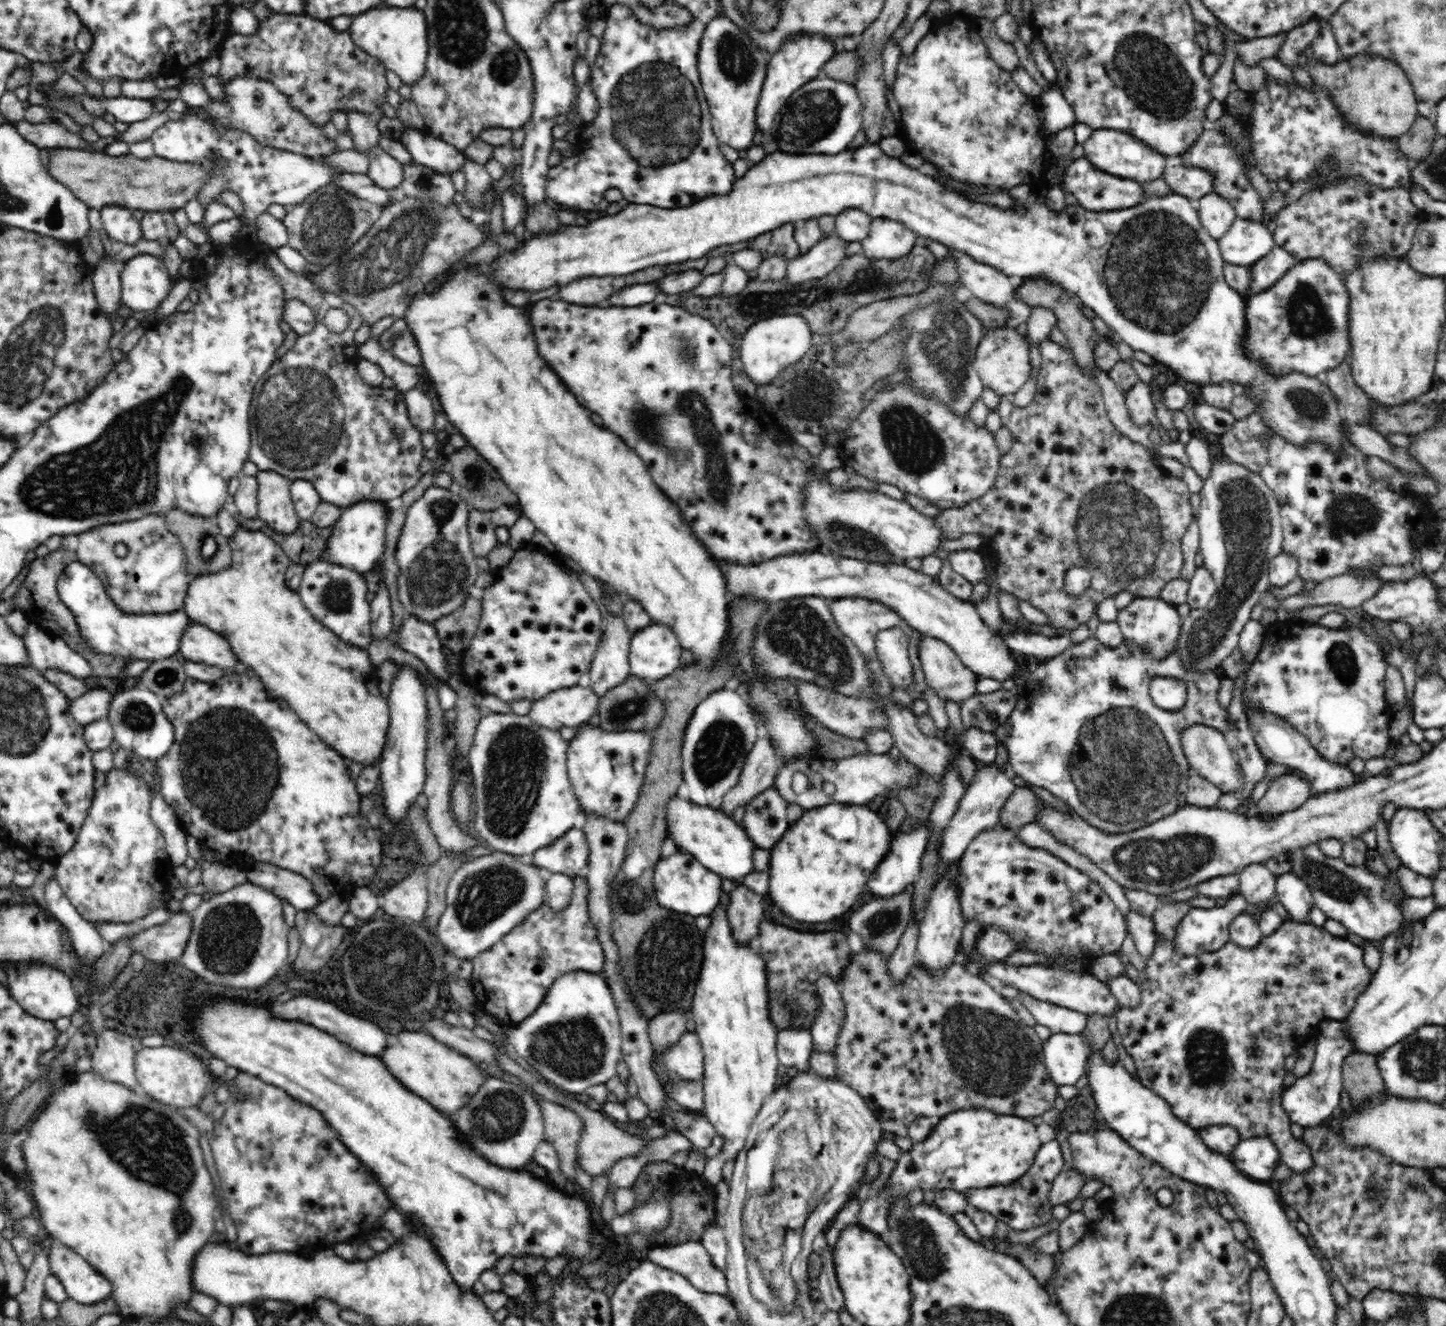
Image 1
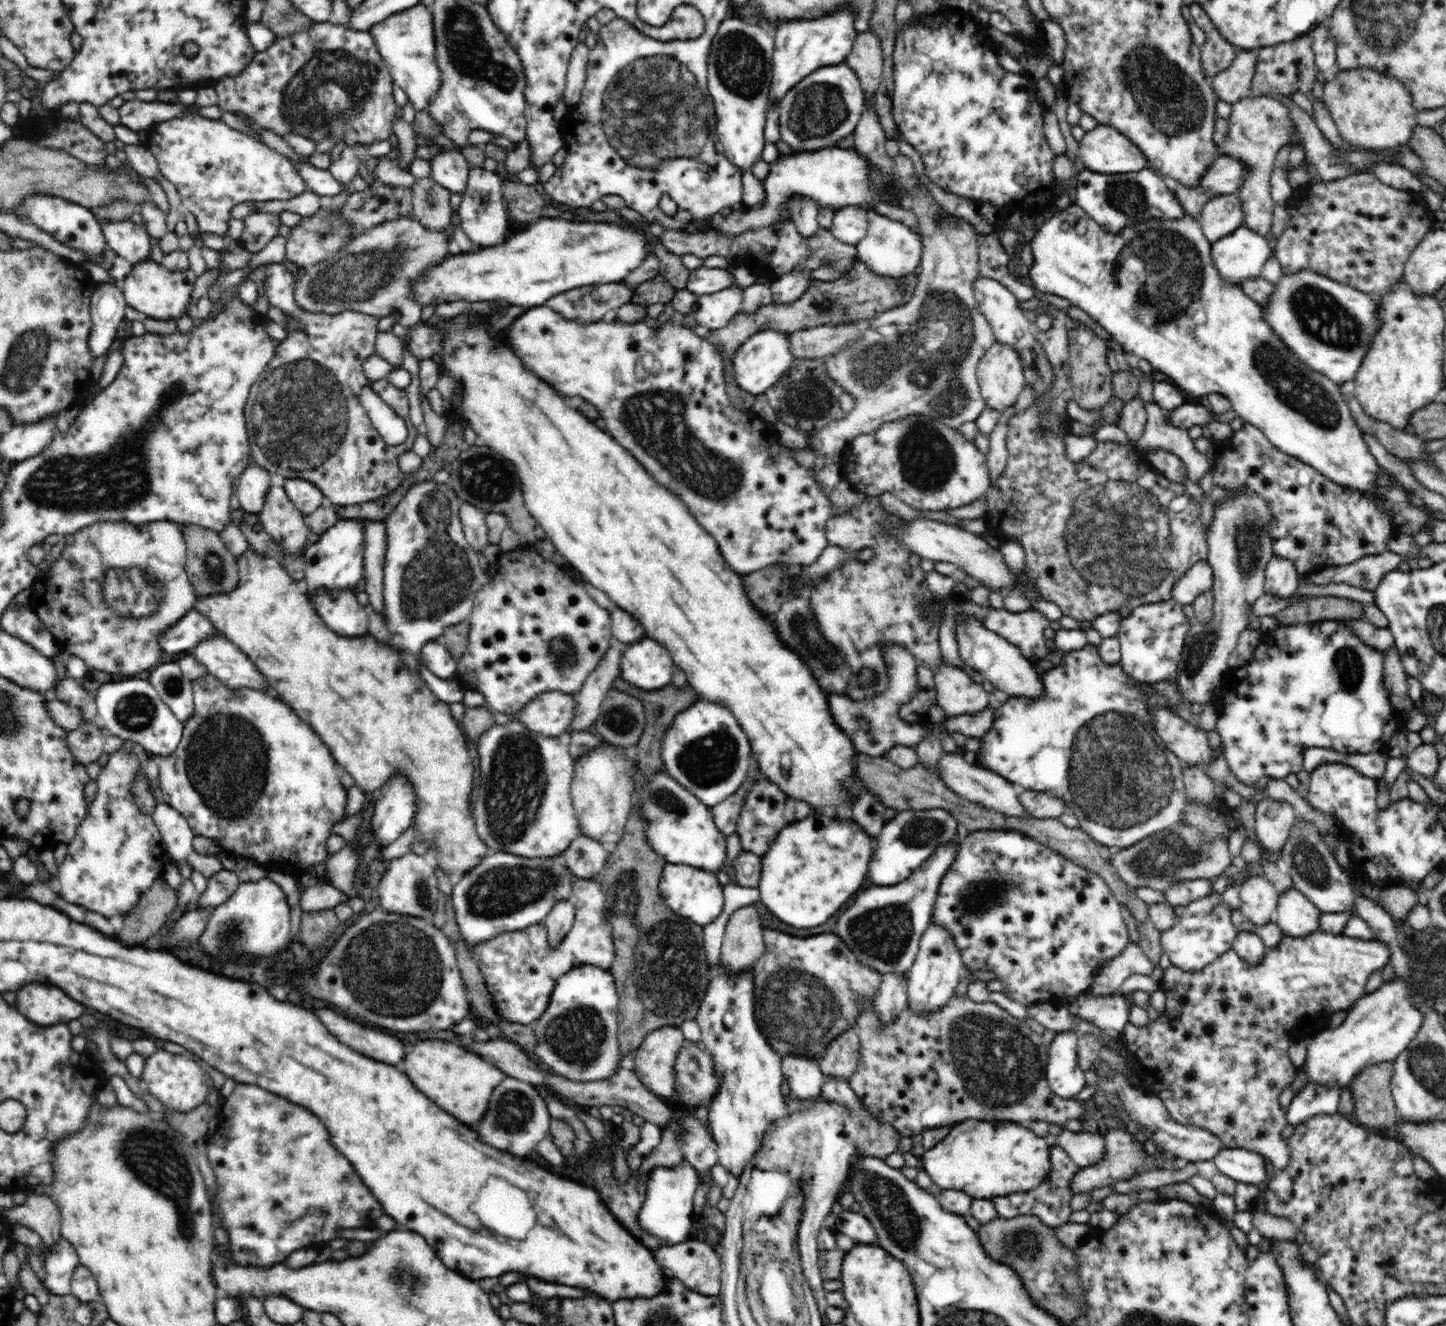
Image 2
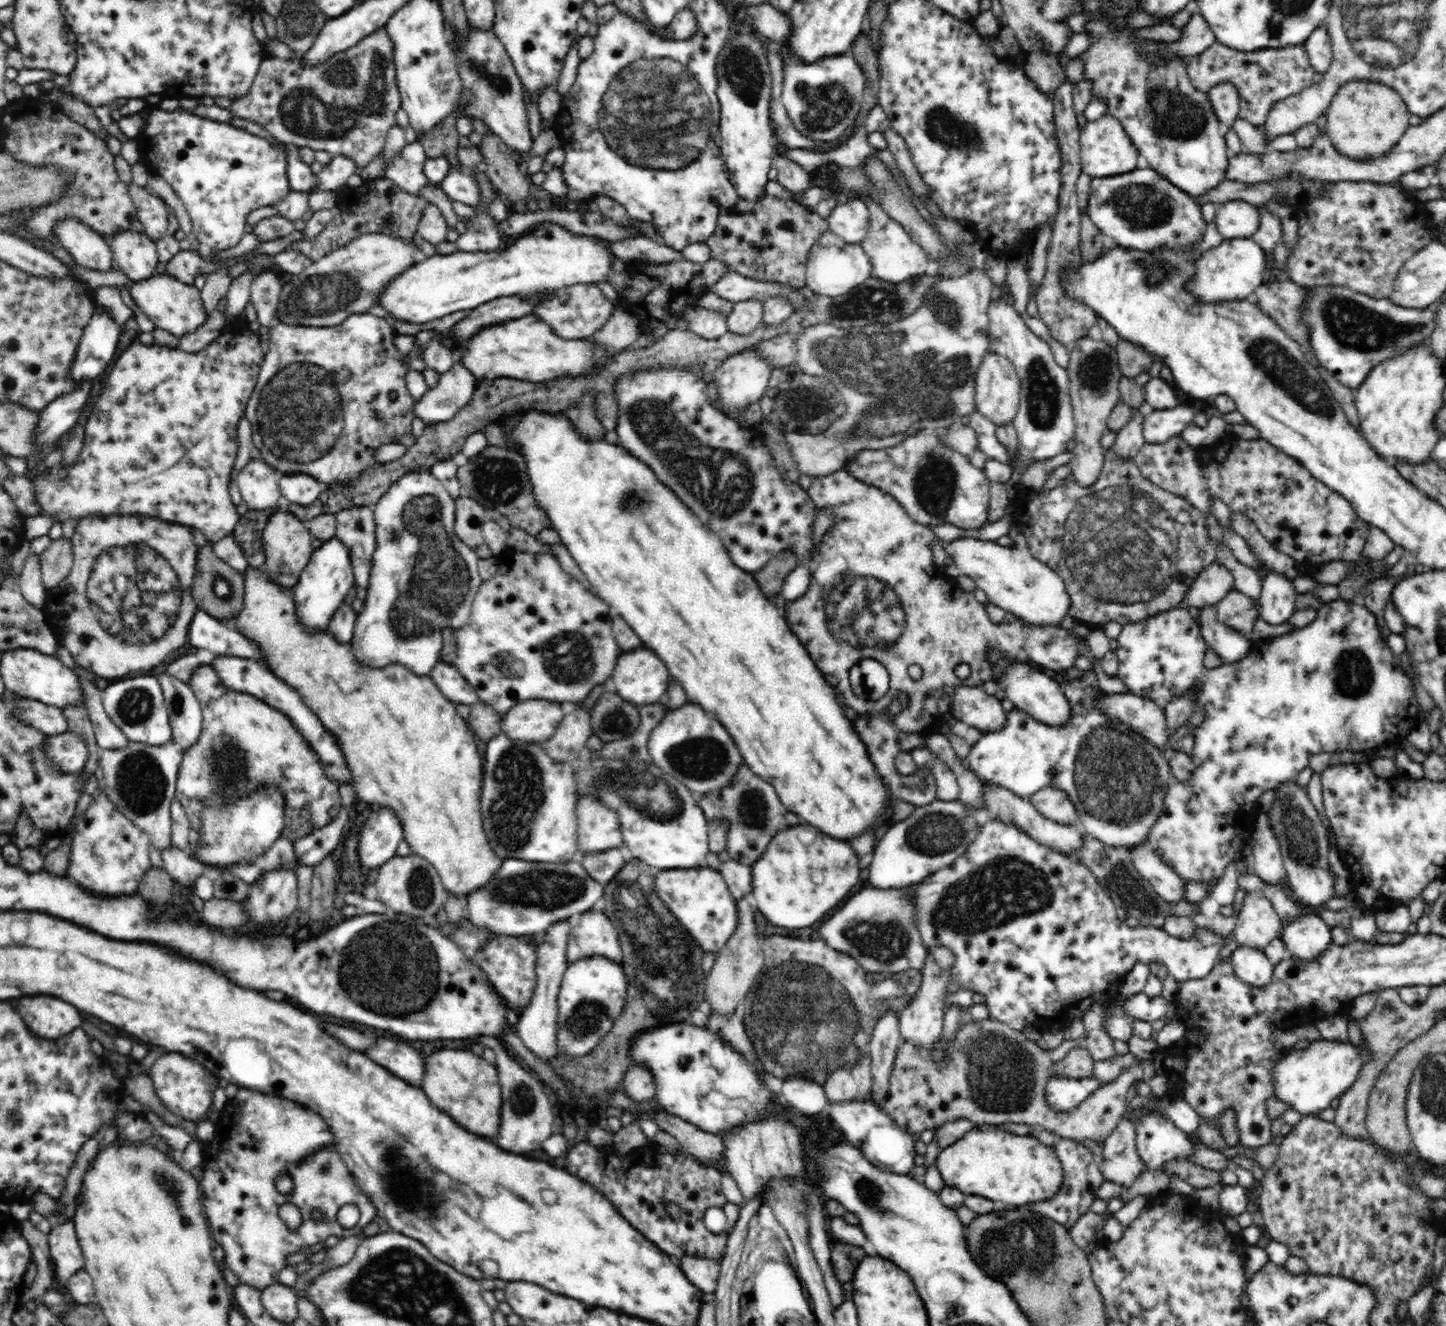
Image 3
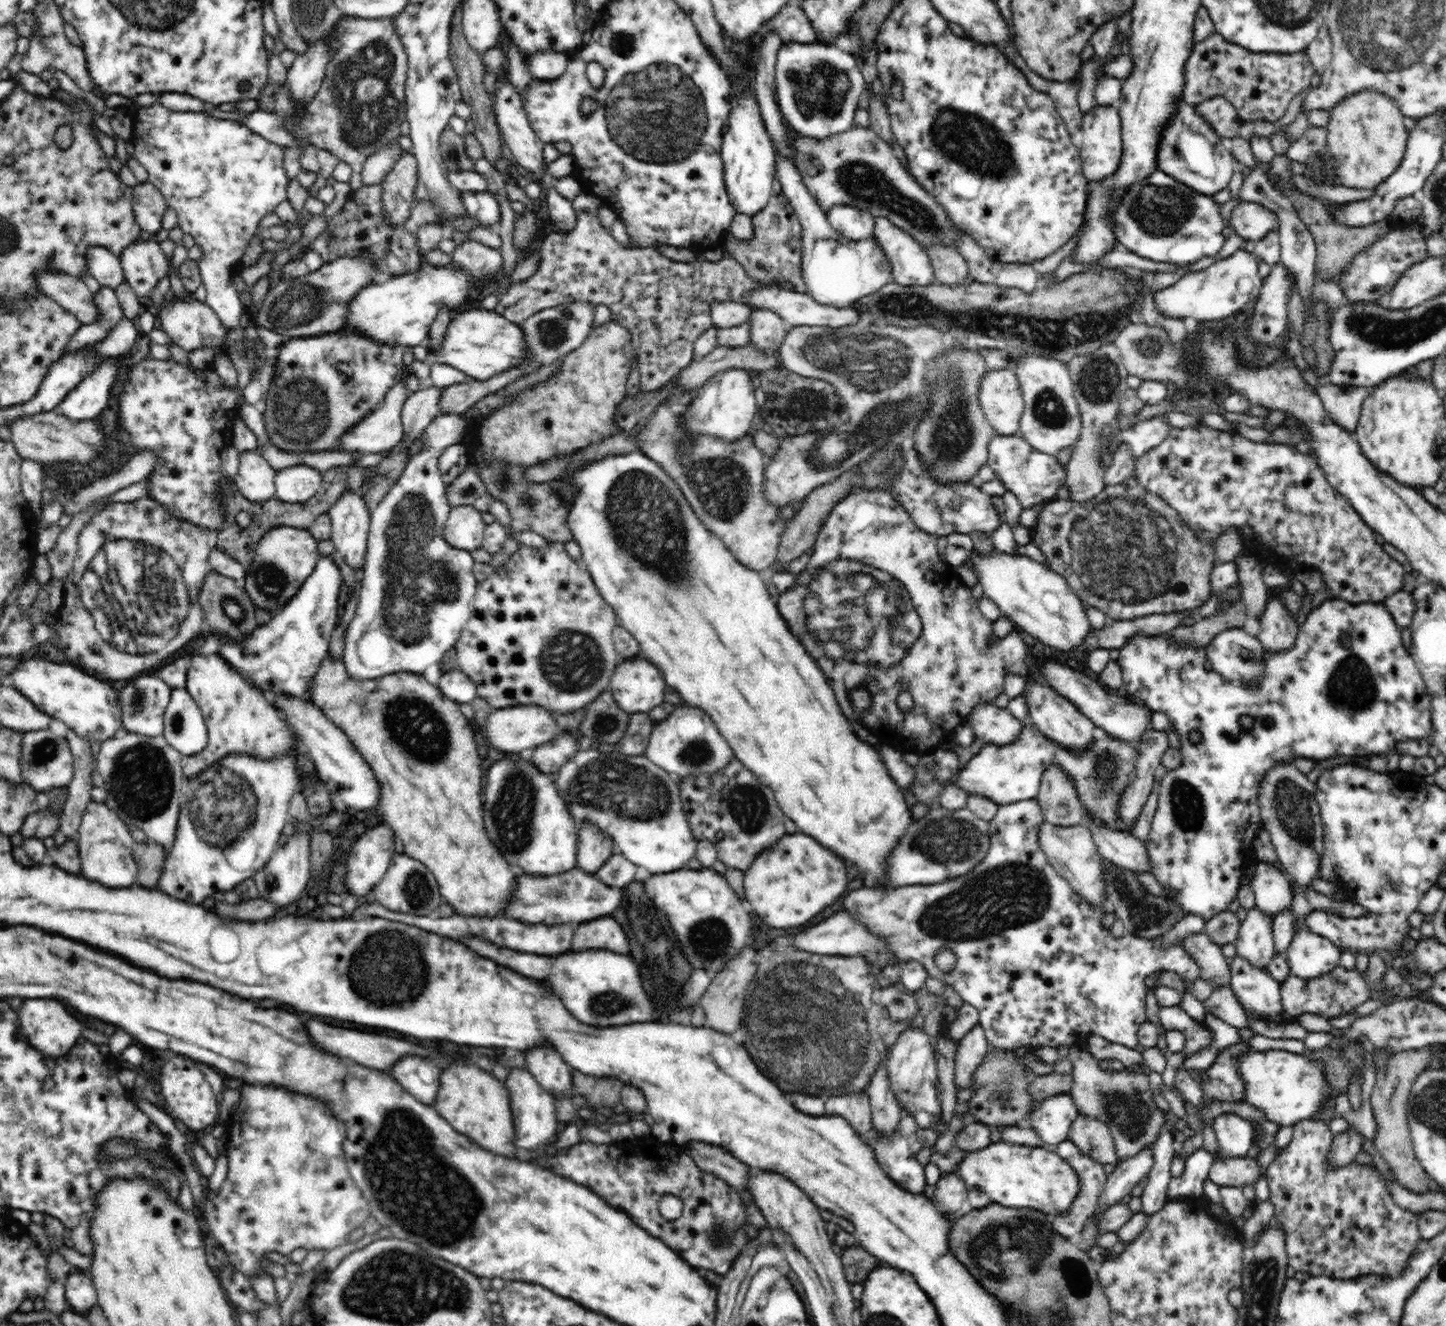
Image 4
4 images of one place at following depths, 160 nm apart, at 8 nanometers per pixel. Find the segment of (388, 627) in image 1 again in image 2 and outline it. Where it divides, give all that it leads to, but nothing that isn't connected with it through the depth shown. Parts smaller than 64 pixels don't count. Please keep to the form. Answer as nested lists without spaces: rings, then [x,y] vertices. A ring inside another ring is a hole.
[[[362,520],[364,539],[364,586],[369,604],[383,616],[384,563],[387,528],[383,521]]]

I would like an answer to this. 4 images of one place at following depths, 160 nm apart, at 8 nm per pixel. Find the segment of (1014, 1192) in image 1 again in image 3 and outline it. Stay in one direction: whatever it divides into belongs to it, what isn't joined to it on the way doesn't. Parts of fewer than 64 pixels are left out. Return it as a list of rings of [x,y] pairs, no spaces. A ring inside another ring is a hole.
[[[1058,1139],[1052,1147],[1056,1151],[1057,1157],[1062,1163],[1062,1171],[1064,1171],[1058,1195],[1053,1200],[1016,1206],[1016,1209],[1026,1208],[1042,1213],[1058,1224],[1064,1225],[1070,1231],[1070,1228],[1076,1224],[1076,1220],[1086,1214],[1092,1203],[1097,1200],[1096,1193],[1098,1188],[1104,1184],[1104,1175],[1100,1171],[1101,1165],[1092,1155],[1092,1151],[1081,1143],[1077,1143],[1073,1139]]]

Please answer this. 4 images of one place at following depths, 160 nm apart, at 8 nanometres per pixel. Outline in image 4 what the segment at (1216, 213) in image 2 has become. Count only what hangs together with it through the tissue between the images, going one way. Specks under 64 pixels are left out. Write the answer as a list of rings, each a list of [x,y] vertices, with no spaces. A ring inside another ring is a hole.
[[[1241,201],[1234,207],[1228,222],[1244,242],[1256,242],[1278,229],[1276,213],[1262,204],[1248,201]]]

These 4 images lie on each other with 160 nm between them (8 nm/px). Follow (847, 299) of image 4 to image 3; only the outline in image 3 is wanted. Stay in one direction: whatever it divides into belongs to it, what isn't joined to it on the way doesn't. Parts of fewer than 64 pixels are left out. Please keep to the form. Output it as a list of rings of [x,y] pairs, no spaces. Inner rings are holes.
[[[831,231],[818,236],[816,244],[812,246],[807,254],[807,268],[805,270],[805,279],[808,288],[811,288],[815,294],[824,296],[842,296],[848,290],[860,286],[873,277],[872,263],[862,245],[848,244],[842,238],[839,238]]]

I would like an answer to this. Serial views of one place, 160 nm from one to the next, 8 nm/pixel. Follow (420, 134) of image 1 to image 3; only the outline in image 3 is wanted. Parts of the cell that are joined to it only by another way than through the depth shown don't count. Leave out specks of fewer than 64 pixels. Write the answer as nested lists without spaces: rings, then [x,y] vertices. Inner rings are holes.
[[[450,164],[450,172],[440,182],[440,188],[451,200],[476,208],[480,204],[480,189],[470,174],[458,169]]]

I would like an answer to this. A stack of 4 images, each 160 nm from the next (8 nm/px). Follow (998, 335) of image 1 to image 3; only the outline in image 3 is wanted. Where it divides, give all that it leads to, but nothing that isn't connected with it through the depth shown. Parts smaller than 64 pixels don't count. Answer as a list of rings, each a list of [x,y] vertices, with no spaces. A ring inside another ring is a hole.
[[[987,352],[975,377],[975,403],[977,411],[991,420],[996,426],[1013,422],[1019,408],[1021,397],[1021,378],[1017,375],[1015,366],[1008,357],[998,353]]]

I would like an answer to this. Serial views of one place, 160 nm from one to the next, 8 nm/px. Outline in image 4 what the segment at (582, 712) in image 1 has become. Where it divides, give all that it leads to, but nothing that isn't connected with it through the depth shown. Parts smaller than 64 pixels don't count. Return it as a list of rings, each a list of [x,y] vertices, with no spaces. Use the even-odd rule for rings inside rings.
[[[522,704],[518,706],[510,706],[505,709],[494,709],[494,712],[488,716],[486,724],[484,724],[484,734],[486,740],[502,750],[502,752],[520,752],[526,748],[536,748],[537,746],[546,744],[550,740],[554,740],[561,733],[556,723],[554,714],[535,704]]]

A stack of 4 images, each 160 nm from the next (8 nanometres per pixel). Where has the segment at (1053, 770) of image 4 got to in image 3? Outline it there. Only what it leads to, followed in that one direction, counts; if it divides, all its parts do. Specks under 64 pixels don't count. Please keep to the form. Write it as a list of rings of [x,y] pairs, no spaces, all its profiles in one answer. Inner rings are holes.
[[[1045,786],[1029,797],[1034,808],[1044,818],[1060,824],[1072,825],[1077,818],[1077,810],[1065,790]]]

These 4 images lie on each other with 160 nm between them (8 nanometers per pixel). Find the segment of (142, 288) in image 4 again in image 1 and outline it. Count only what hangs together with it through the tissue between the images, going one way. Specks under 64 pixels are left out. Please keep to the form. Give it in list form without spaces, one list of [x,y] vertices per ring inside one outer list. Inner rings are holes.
[[[114,204],[100,208],[103,229],[110,239],[132,245],[143,238],[140,222],[132,216],[132,211]]]

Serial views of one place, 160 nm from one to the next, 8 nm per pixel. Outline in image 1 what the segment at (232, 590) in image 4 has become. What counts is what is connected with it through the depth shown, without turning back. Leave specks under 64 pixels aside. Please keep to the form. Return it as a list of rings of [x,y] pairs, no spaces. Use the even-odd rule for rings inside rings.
[[[180,509],[170,510],[163,516],[170,532],[182,543],[184,557],[186,557],[187,572],[191,577],[200,577],[208,574],[217,574],[228,569],[232,562],[232,549],[229,545],[229,538],[220,534],[220,527],[212,518],[198,517]]]

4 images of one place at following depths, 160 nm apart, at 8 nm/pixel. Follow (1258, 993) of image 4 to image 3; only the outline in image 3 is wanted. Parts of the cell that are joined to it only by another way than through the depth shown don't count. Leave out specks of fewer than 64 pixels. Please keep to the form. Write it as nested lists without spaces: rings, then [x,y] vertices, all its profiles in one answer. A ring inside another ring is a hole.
[[[1238,947],[1231,955],[1234,974],[1250,987],[1264,989],[1273,980],[1274,965],[1265,952],[1250,947]]]

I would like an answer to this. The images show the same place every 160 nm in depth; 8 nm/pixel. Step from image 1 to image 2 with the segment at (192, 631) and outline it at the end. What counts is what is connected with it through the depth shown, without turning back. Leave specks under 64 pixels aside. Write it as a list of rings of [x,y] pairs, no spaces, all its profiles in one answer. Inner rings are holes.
[[[210,636],[194,646],[192,651],[196,659],[206,666],[207,672],[224,686],[232,690],[253,688],[271,692],[266,677],[258,671],[252,659],[226,637]]]

